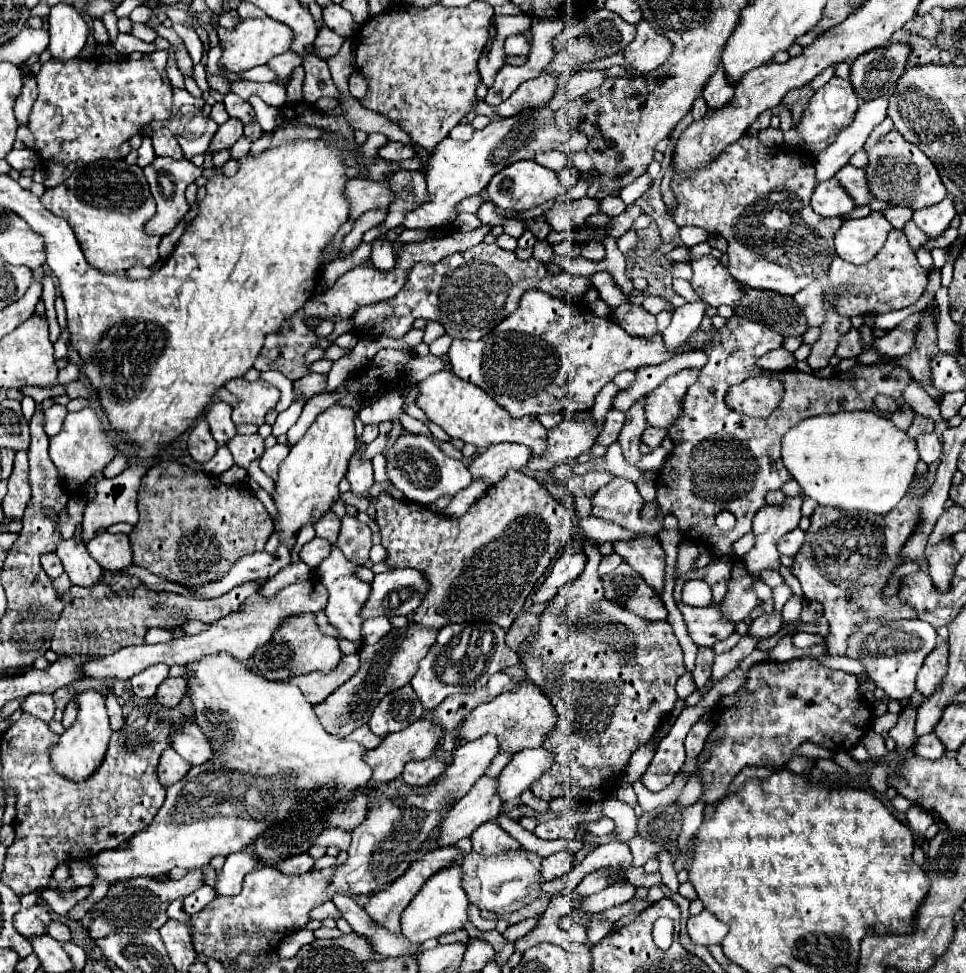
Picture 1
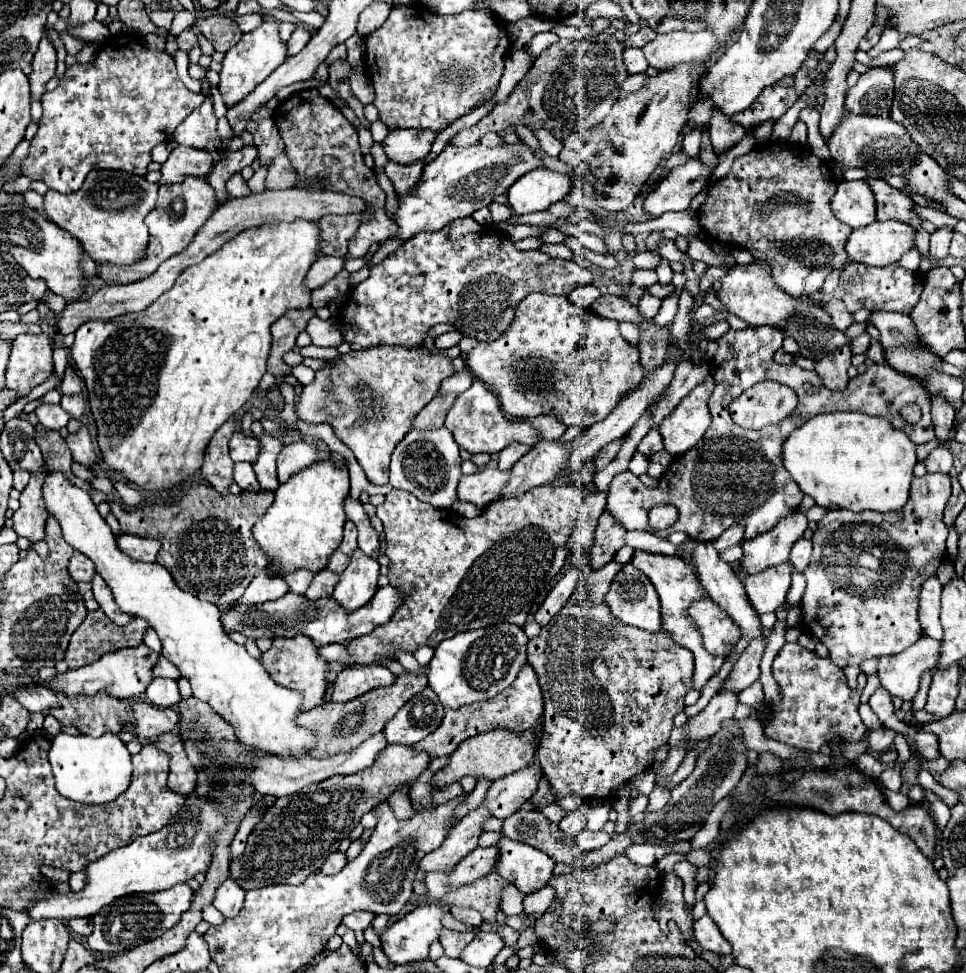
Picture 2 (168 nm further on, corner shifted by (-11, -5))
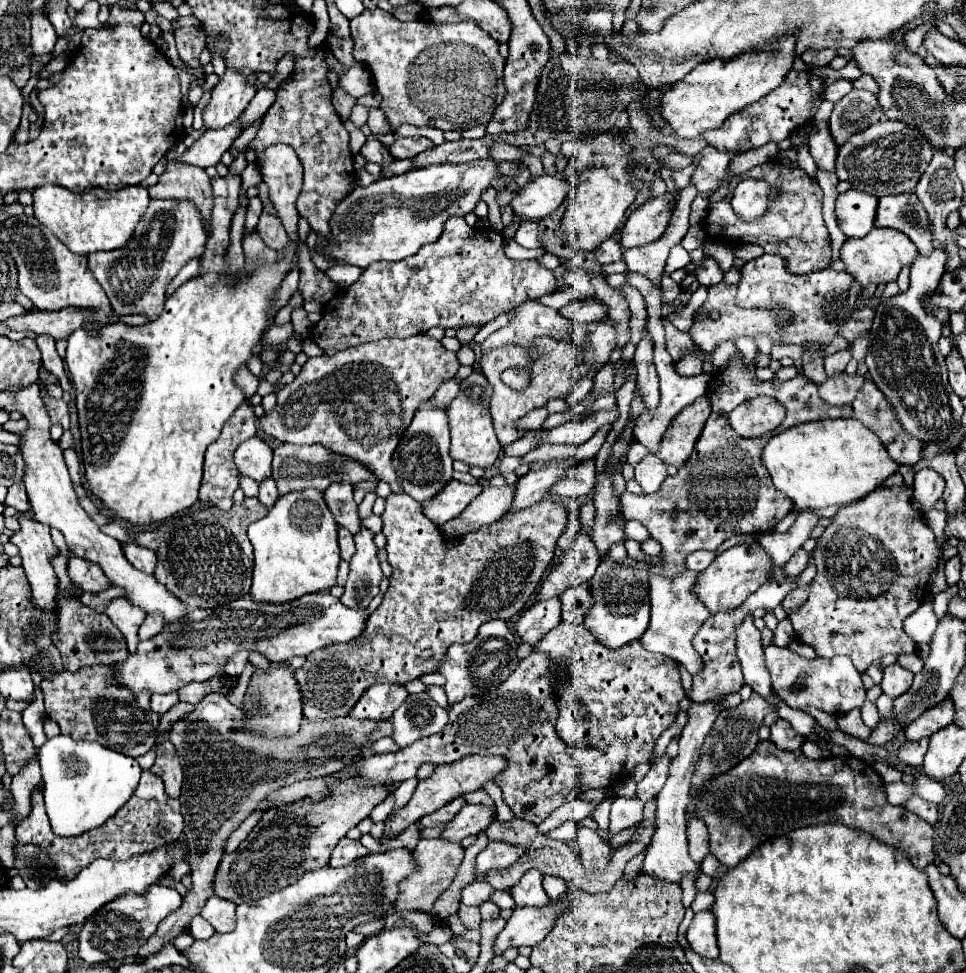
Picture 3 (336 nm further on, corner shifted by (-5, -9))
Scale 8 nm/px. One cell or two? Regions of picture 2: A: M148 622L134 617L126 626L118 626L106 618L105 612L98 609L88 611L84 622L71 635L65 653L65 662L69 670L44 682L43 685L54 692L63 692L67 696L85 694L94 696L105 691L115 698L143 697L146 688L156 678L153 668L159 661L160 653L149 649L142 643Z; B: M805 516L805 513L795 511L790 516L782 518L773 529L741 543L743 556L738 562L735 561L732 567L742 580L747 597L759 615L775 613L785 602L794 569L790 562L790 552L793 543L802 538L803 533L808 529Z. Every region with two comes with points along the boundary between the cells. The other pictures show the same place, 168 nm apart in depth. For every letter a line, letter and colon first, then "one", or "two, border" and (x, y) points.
A: two, border (141, 643), (132, 647), (122, 647), (109, 651), (95, 661), (75, 669), (69, 669)
B: two, border (789, 561), (782, 561), (751, 575), (746, 575), (738, 567), (738, 562)

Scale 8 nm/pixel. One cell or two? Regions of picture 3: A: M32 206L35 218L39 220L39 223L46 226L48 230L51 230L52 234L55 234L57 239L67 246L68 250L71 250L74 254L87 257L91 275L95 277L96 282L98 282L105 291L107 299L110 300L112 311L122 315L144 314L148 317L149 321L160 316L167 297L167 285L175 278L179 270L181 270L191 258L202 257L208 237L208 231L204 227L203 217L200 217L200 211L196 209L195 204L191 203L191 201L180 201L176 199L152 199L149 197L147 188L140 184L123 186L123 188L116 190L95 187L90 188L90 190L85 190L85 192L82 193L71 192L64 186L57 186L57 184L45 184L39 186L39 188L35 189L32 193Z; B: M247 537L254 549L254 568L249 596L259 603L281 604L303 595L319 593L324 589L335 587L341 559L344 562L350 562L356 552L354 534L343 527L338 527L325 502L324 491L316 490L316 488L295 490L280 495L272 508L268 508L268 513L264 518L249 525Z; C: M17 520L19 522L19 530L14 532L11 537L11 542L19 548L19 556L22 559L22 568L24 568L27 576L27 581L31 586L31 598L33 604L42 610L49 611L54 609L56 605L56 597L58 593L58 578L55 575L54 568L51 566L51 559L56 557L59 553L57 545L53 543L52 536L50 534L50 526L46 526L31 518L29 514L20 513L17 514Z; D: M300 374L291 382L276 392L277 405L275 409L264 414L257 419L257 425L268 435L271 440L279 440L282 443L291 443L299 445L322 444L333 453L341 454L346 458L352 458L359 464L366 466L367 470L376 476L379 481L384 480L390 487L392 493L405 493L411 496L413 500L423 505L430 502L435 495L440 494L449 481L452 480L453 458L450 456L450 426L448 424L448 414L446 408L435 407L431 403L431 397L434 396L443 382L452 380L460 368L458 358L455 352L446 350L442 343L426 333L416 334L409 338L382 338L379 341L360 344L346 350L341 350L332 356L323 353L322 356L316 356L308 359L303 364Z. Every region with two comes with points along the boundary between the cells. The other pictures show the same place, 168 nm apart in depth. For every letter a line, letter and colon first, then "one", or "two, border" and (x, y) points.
A: two, border (151, 198), (130, 239), (124, 245), (108, 251), (89, 253), (86, 256)
B: two, border (338, 527), (337, 543), (341, 558)
C: one
D: two, border (430, 399), (425, 401), (415, 411), (414, 416), (392, 453), (391, 464), (401, 491)

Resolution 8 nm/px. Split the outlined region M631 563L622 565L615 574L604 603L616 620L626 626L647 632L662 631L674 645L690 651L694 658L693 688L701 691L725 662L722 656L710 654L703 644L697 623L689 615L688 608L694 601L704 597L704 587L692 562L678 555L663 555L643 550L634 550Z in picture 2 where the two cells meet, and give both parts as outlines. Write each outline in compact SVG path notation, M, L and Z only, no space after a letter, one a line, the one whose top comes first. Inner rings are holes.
M634 550L633 559L631 563L635 568L645 573L645 576L651 580L653 587L658 594L661 610L661 631L670 637L670 641L674 645L680 645L682 648L690 651L694 658L694 676L693 688L701 691L703 686L713 678L719 668L725 662L722 656L710 654L703 644L703 638L697 623L694 622L692 616L689 615L688 608L694 601L704 597L704 587L701 584L701 579L695 570L692 562L683 560L678 555L663 555L650 553L643 550Z
M633 563L622 565L621 569L615 574L604 603L609 607L611 615L626 626L647 632L661 631L661 606L658 594L651 580L641 570L635 568Z

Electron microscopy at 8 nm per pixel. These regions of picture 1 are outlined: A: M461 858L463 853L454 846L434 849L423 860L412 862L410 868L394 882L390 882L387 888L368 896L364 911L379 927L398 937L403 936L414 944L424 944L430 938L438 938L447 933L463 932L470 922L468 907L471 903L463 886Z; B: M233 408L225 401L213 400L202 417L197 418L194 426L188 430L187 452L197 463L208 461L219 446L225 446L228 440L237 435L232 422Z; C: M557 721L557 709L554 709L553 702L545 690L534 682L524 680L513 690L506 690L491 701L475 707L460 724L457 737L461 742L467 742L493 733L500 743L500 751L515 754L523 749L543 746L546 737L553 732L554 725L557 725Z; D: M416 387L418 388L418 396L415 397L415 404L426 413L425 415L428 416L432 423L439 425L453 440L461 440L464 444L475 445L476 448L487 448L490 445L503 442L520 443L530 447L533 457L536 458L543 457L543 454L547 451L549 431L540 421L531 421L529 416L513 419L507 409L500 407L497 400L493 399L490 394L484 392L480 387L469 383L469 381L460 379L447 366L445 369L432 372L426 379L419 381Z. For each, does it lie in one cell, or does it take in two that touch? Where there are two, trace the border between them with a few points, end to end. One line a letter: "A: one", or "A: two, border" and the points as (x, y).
A: two, border (460, 862), (449, 861), (416, 891), (400, 915), (400, 932), (403, 935)
B: two, border (202, 416), (210, 431), (218, 446)
C: one
D: one

